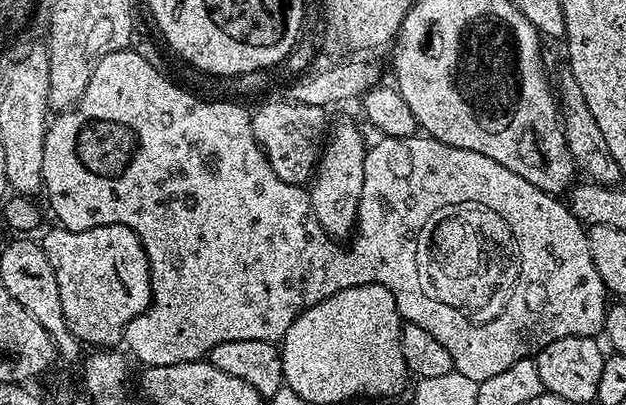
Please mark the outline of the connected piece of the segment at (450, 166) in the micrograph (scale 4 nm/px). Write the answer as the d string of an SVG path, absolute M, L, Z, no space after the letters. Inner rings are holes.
M133 49L115 51L98 60L98 62L96 62L96 68L86 85L86 89L82 93L82 97L74 106L68 108L66 111L59 112L59 114L49 122L48 132L46 133L46 145L42 149L42 177L44 178L42 191L45 196L48 194L48 203L52 206L53 213L56 214L55 222L59 224L59 226L65 227L67 231L85 231L86 229L94 229L102 225L114 225L117 223L118 225L126 225L130 230L135 231L138 238L142 241L142 245L146 249L150 273L152 274L152 303L141 315L134 317L134 321L130 321L130 325L126 325L124 338L122 340L123 346L128 346L129 352L127 351L127 354L131 356L133 360L136 358L137 361L140 362L140 365L144 367L161 367L162 365L195 363L208 356L210 349L214 349L214 345L222 345L222 341L266 341L267 343L279 344L284 338L286 329L290 329L292 322L294 322L307 307L312 307L318 301L322 301L342 289L350 289L354 285L366 285L367 283L377 283L386 289L390 289L390 293L394 293L394 301L398 305L398 313L400 314L401 320L403 320L404 323L418 325L421 329L426 329L426 333L431 333L431 335L450 352L453 368L458 373L462 373L462 377L470 377L470 381L474 381L476 384L486 381L486 377L495 377L497 373L502 373L506 369L510 369L510 365L514 365L514 361L527 359L533 352L540 352L543 347L550 345L554 341L558 341L562 337L570 337L573 335L574 337L591 339L599 336L601 332L603 332L604 319L607 317L610 299L606 294L602 277L598 277L598 269L594 269L594 261L590 257L590 245L588 244L588 232L585 224L581 223L578 217L574 217L574 213L568 207L567 202L548 195L545 191L538 189L534 185L530 185L530 181L518 177L518 173L510 173L510 169L506 169L506 165L498 165L498 161L490 161L490 157L482 157L482 153L470 153L470 149L454 149L450 145L440 143L436 139L427 138L420 133L411 135L405 139L381 138L379 140L381 143L376 143L373 147L371 144L371 146L367 148L364 157L366 177L362 181L362 193L358 201L354 238L351 240L351 243L353 243L352 247L344 247L348 245L341 245L337 240L333 239L331 235L328 235L327 232L324 231L323 225L317 221L315 213L312 212L311 194L309 194L303 186L282 181L282 177L278 177L278 173L274 173L270 161L264 156L264 150L260 148L258 141L254 137L252 117L249 108L239 107L236 103L207 103L206 100L199 99L198 96L191 95L188 91L183 91L178 84L171 83L154 64L147 63L138 52L132 50Z

